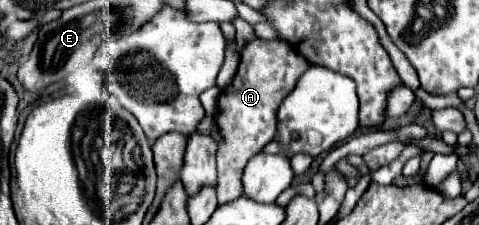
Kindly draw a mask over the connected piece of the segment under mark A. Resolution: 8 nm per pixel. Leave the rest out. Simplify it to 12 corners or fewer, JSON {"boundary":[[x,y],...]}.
{"boundary":[[279,39],[245,45],[215,121],[217,199],[275,137],[275,113],[309,65]]}

